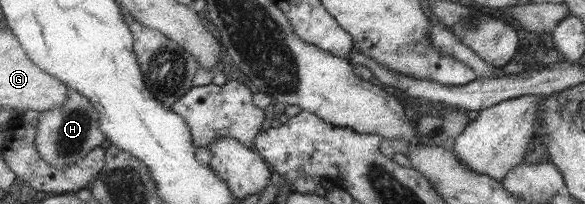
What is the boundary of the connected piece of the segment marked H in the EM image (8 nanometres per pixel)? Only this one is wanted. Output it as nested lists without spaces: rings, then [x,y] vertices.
[[[68,88],[67,99],[64,100],[64,103],[49,111],[39,113],[35,126],[37,129],[37,135],[35,135],[37,156],[57,170],[77,164],[83,156],[88,155],[91,148],[95,148],[103,142],[105,136],[100,131],[99,120],[97,108],[93,106],[92,102],[75,89]]]

